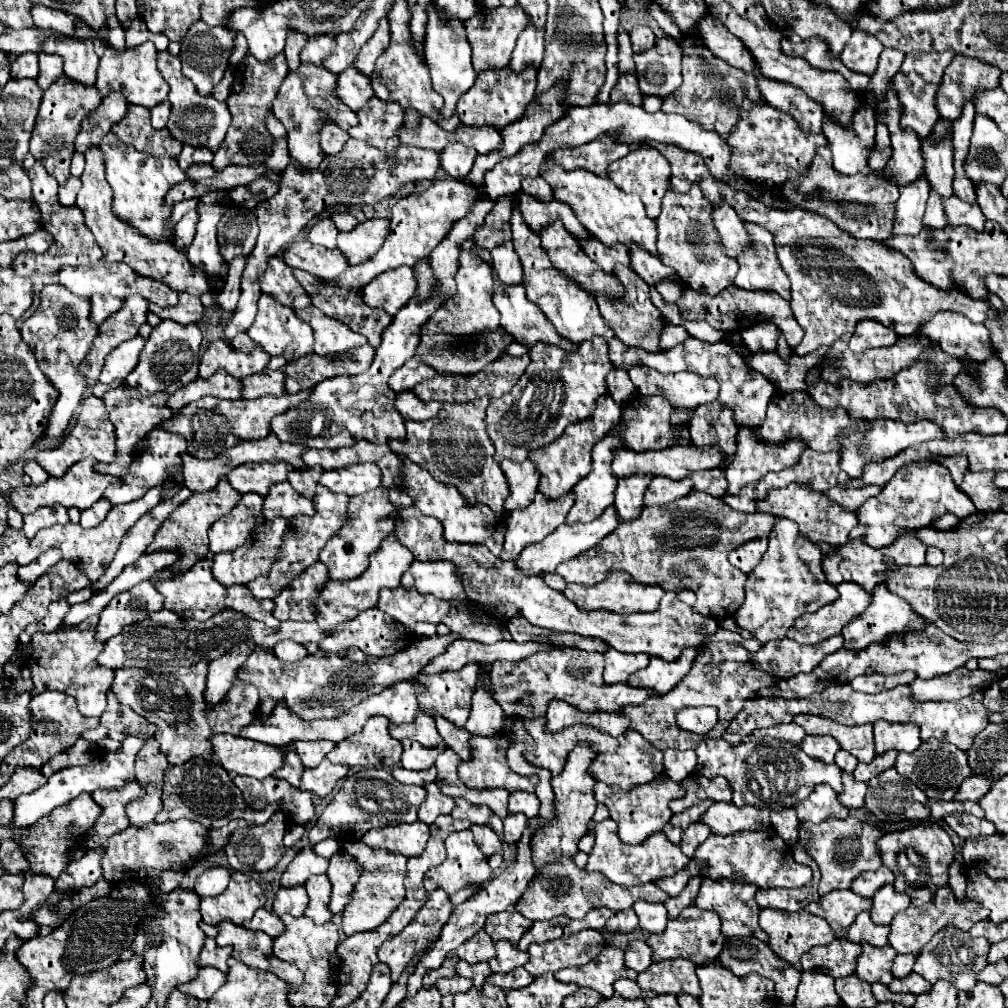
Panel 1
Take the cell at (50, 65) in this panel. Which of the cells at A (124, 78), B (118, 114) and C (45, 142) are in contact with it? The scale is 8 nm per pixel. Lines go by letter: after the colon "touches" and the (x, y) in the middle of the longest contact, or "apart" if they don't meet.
A: apart
B: apart
C: touches (53, 82)

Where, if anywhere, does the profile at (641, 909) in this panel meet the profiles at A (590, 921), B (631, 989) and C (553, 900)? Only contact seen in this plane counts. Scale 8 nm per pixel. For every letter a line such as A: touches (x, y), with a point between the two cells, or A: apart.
A: apart
B: apart
C: touches (646, 900)

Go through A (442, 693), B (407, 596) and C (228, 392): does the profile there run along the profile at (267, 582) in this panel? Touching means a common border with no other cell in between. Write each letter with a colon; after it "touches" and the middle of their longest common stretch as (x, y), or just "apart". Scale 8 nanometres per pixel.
A: apart
B: apart
C: apart

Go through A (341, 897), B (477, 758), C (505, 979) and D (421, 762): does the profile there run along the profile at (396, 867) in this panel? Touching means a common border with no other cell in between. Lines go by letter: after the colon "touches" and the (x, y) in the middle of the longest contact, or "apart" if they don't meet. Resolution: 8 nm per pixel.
A: touches (356, 878)
B: apart
C: apart
D: apart

